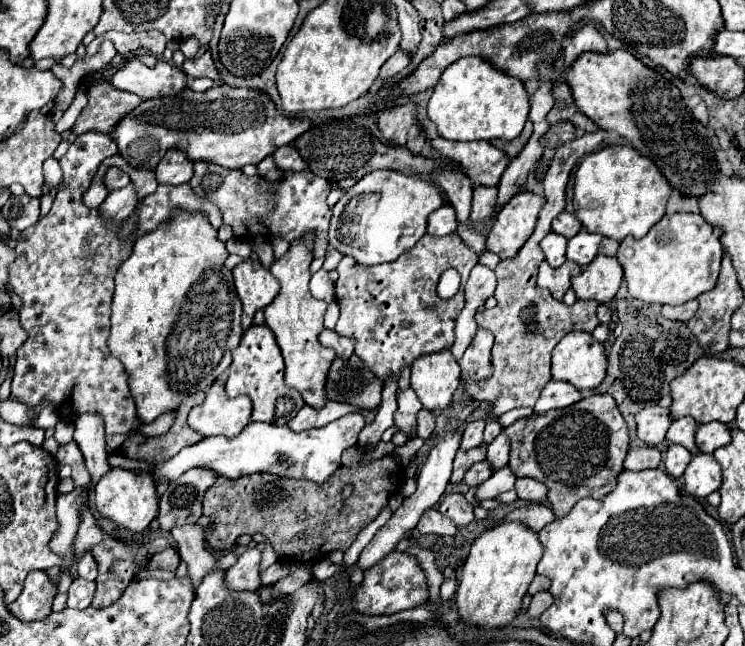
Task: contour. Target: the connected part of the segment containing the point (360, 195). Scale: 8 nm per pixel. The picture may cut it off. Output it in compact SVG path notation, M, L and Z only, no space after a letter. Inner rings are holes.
M372 171L352 189L348 189L332 207L328 231L330 247L338 249L342 255L354 257L362 265L396 261L426 233L426 219L430 235L450 235L456 229L458 221L454 207L448 203L444 207L442 205L444 197L438 187L416 175L404 175L398 171Z

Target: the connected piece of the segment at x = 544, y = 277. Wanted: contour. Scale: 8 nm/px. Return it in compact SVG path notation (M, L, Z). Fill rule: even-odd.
M542 261L540 273L538 273L538 287L546 287L546 289L550 289L554 299L562 299L570 287L570 279L576 275L576 271L578 271L578 265L572 261L566 261L558 269L552 269L546 261Z

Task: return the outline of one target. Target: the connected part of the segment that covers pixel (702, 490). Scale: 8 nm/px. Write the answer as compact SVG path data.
M696 453L684 473L686 491L696 499L704 499L708 493L716 491L720 483L722 483L720 465L714 459L714 455Z

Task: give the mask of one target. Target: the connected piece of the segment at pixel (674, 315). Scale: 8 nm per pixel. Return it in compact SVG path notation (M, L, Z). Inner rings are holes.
M688 301L684 305L678 305L678 307L672 307L672 305L662 305L662 315L666 319L676 319L676 321L688 321L698 309L698 301Z

